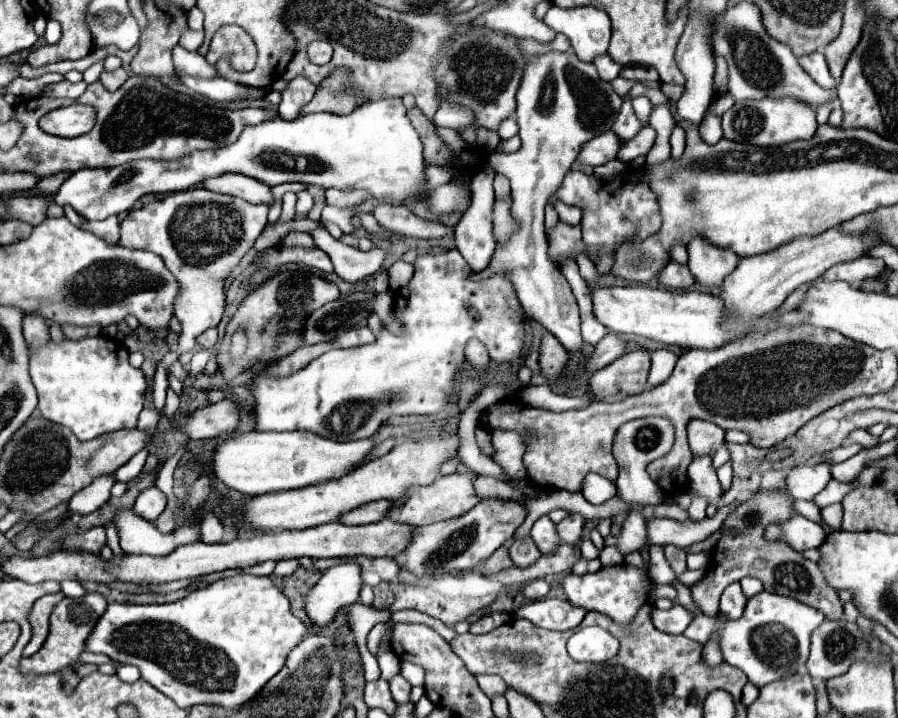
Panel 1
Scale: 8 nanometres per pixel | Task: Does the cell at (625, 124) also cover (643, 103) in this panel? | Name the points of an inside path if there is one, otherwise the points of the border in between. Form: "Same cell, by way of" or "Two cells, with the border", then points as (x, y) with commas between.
Two cells, with the border (632, 99), (632, 107), (634, 108), (635, 114), (637, 115), (637, 118), (641, 120), (641, 122), (643, 122), (644, 125)

